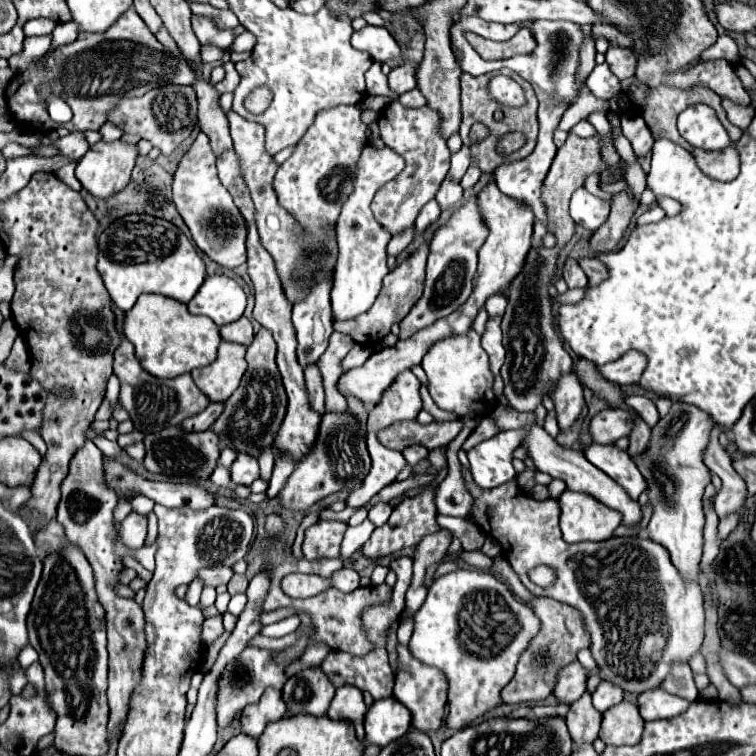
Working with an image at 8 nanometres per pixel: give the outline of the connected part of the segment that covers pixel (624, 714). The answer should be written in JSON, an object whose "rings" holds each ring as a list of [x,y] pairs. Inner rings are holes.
{"rings":[[[622,700],[620,704],[604,712],[600,738],[612,746],[638,744],[642,730],[644,730],[644,720],[638,714],[638,706],[634,702]]]}

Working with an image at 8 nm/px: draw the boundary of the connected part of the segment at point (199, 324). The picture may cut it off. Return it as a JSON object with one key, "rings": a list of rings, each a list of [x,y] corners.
{"rings":[[[140,296],[134,308],[124,314],[122,332],[134,344],[142,368],[156,378],[176,378],[194,368],[212,364],[222,340],[218,326],[210,318],[194,316],[188,312],[186,304],[168,300],[166,296]]]}

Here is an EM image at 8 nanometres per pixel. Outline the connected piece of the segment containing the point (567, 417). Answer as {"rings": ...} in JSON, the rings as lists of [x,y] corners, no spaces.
{"rings":[[[574,372],[560,376],[560,382],[550,392],[550,398],[556,406],[560,428],[572,426],[572,422],[576,422],[576,418],[580,416],[580,410],[582,410],[582,404],[584,404],[582,384],[580,384],[578,376]]]}

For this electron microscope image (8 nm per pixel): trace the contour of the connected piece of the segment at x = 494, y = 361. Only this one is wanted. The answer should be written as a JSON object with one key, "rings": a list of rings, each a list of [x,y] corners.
{"rings":[[[498,316],[494,318],[488,318],[486,322],[486,330],[482,334],[482,348],[486,350],[488,358],[490,358],[490,368],[492,372],[498,376],[500,374],[500,368],[504,364],[504,346],[502,346],[502,332],[500,332],[500,320]]]}

